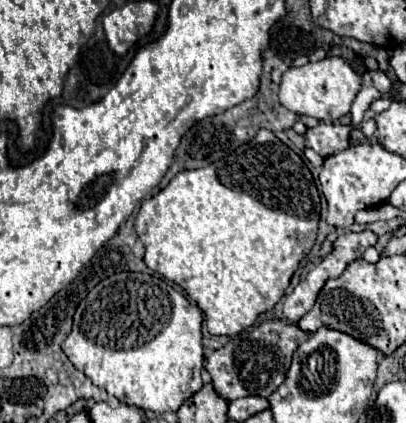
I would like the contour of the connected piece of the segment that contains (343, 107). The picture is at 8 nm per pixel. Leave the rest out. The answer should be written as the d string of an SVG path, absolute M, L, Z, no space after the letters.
M324 58L320 62L308 62L300 68L288 68L280 84L280 104L294 114L318 118L320 122L338 120L350 112L350 106L360 90L360 74L350 68L342 58Z

